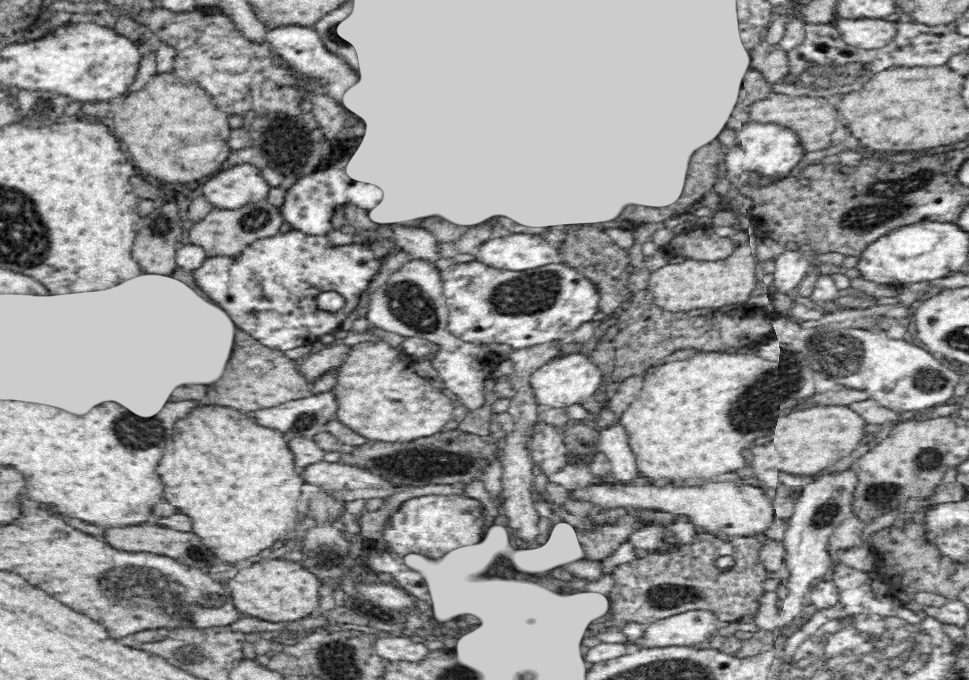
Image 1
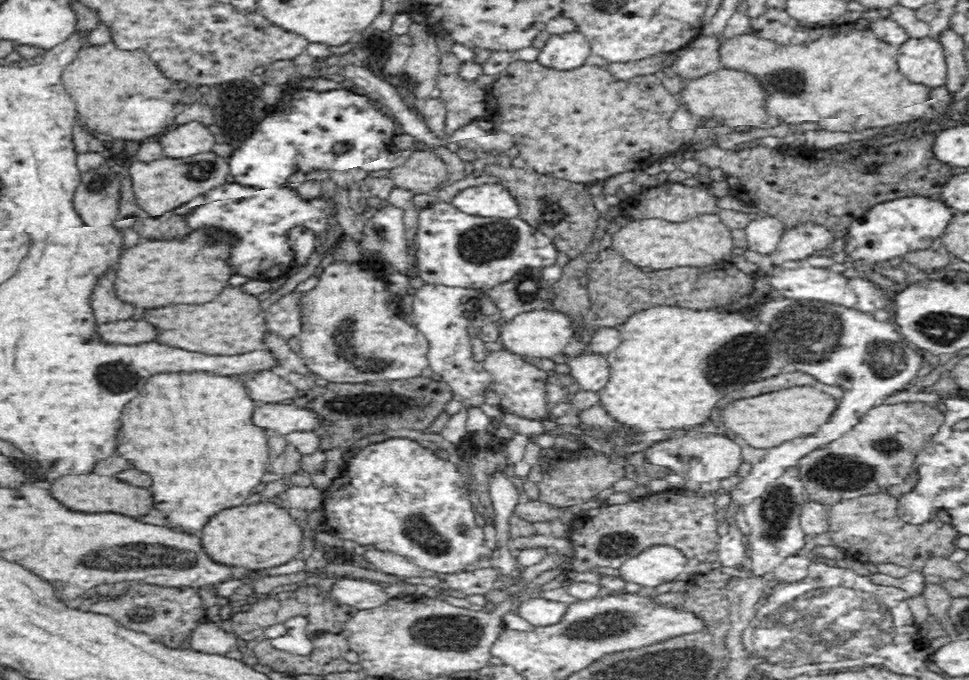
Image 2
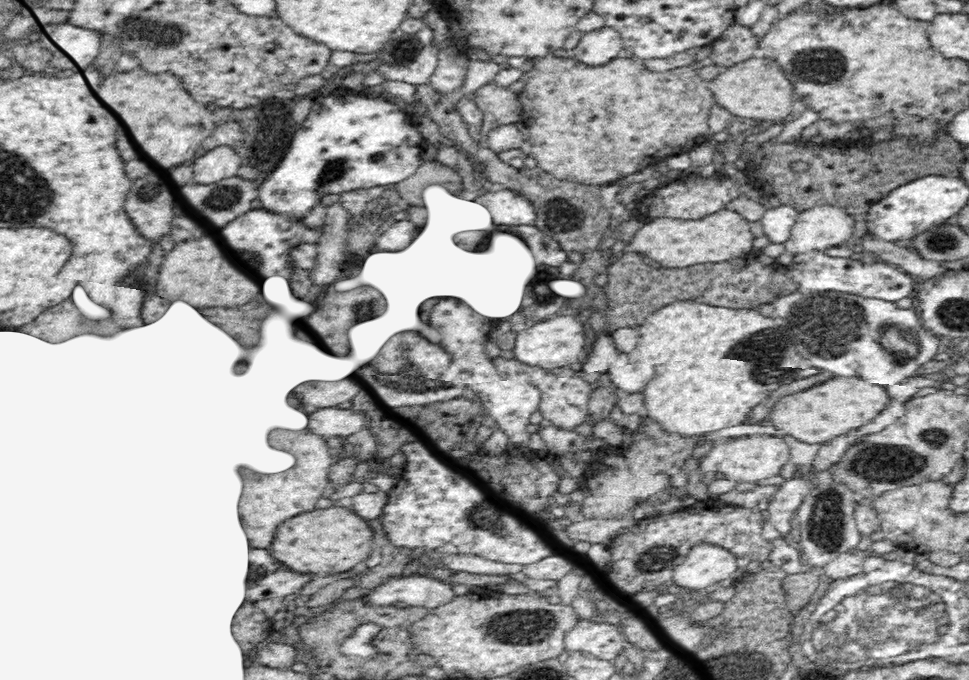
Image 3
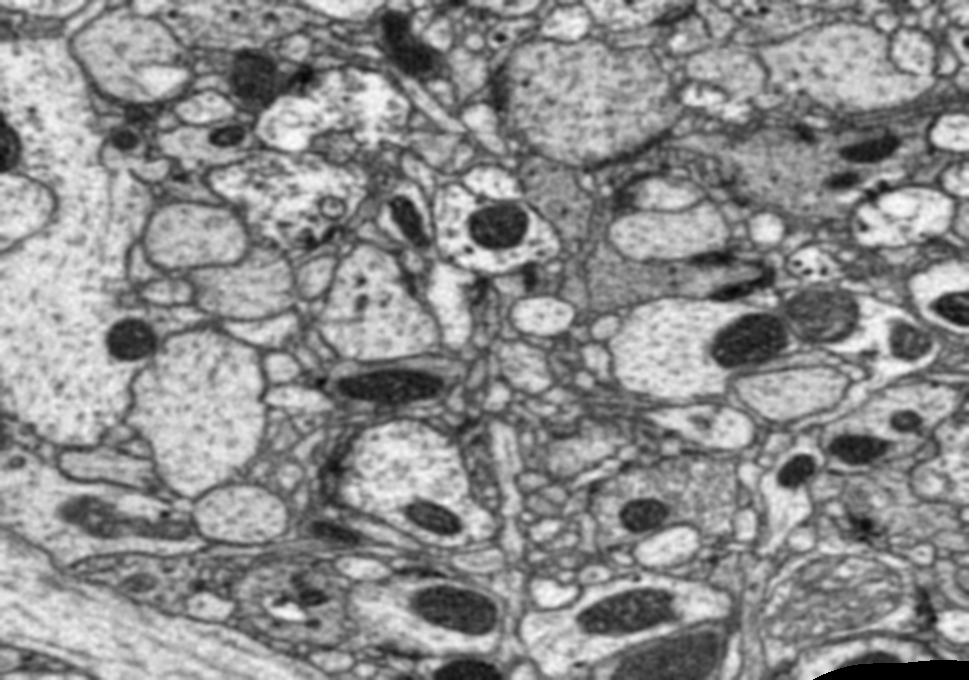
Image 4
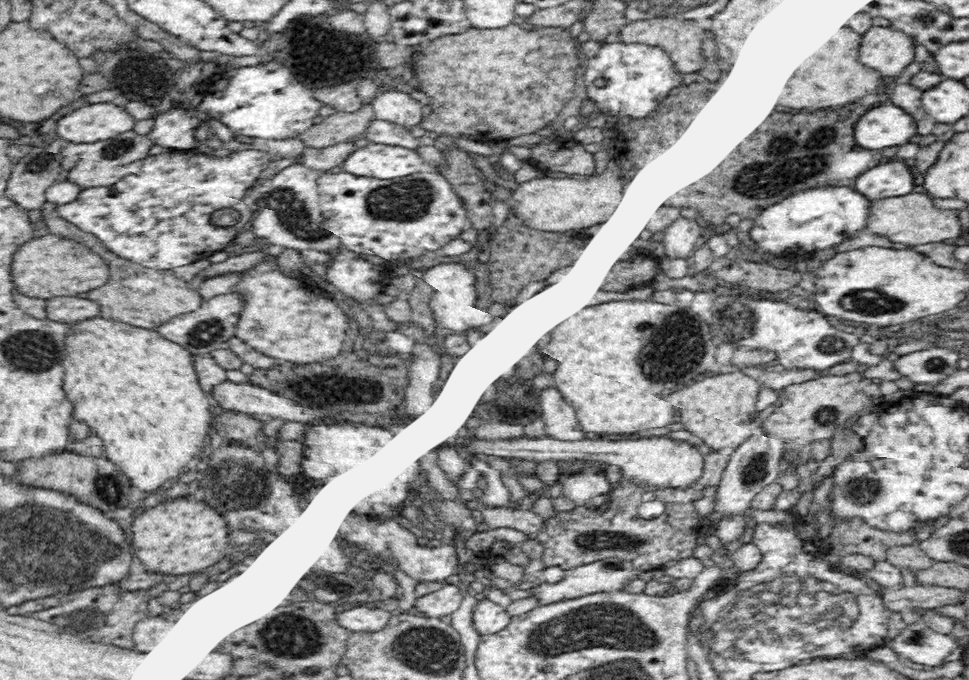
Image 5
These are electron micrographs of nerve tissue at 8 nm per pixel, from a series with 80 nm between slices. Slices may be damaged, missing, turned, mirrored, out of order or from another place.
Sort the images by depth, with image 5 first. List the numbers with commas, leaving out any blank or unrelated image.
5, 1, 4, 2, 3

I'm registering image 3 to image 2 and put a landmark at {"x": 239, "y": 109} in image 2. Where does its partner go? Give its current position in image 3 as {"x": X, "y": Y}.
{"x": 270, "y": 124}

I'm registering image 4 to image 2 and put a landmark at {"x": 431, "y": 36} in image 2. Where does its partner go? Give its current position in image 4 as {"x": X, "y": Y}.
{"x": 443, "y": 12}

